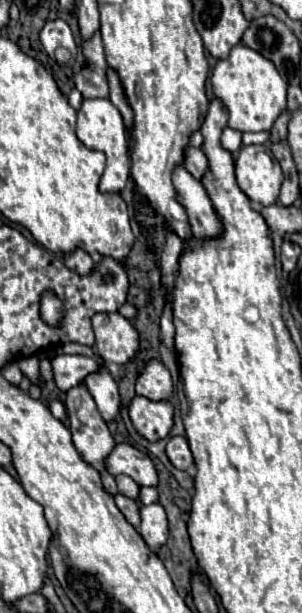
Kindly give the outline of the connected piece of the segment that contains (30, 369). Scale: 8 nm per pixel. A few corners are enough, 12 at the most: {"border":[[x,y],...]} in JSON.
{"border":[[22,358],[18,362],[22,374],[38,382],[38,358]]}

